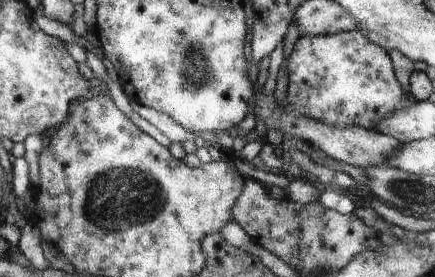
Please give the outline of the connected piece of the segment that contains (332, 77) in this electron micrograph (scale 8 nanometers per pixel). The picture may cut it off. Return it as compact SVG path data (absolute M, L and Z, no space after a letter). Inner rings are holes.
M358 29L319 36L301 35L288 57L287 67L288 106L295 108L301 116L305 114L337 130L362 126L365 130L377 131L381 118L417 102L399 83L390 53Z

